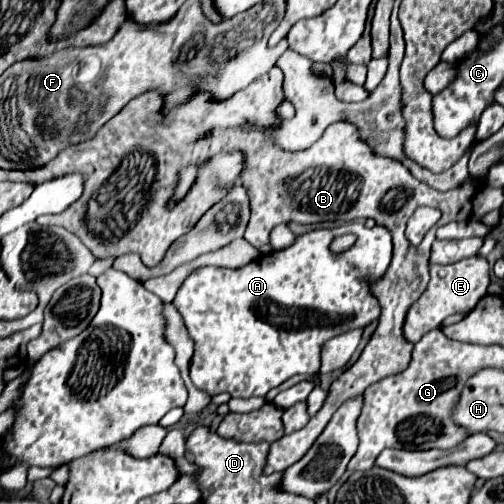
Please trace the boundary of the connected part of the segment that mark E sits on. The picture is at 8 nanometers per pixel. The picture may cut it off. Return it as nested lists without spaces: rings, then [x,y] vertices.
[[[469,257],[451,265],[431,265],[431,281],[427,287],[427,293],[415,305],[411,305],[405,321],[405,337],[411,343],[417,343],[425,333],[431,329],[439,329],[443,321],[461,311],[471,311],[479,299],[487,295],[487,285],[489,285],[489,265],[483,257]]]

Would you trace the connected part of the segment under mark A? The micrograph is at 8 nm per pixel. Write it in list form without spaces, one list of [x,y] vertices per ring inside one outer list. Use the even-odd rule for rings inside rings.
[[[337,220],[320,225],[307,235],[299,235],[289,249],[273,251],[241,269],[203,267],[187,277],[175,297],[175,307],[195,339],[195,355],[189,375],[197,389],[211,397],[219,393],[229,393],[231,397],[267,395],[293,375],[317,373],[325,341],[351,329],[367,327],[379,317],[379,301],[371,297],[367,285],[375,277],[381,277],[391,261],[393,243],[389,229],[381,225],[369,229],[363,225],[363,220]],[[344,234],[357,235],[357,241],[349,251],[339,253],[337,257],[329,251],[329,243],[333,237]]]

